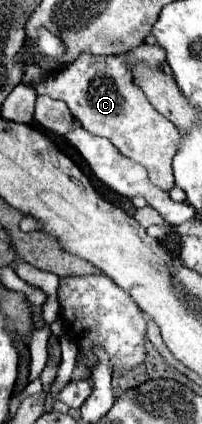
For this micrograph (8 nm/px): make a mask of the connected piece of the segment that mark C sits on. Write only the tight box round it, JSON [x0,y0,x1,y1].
[35,43,181,190]

